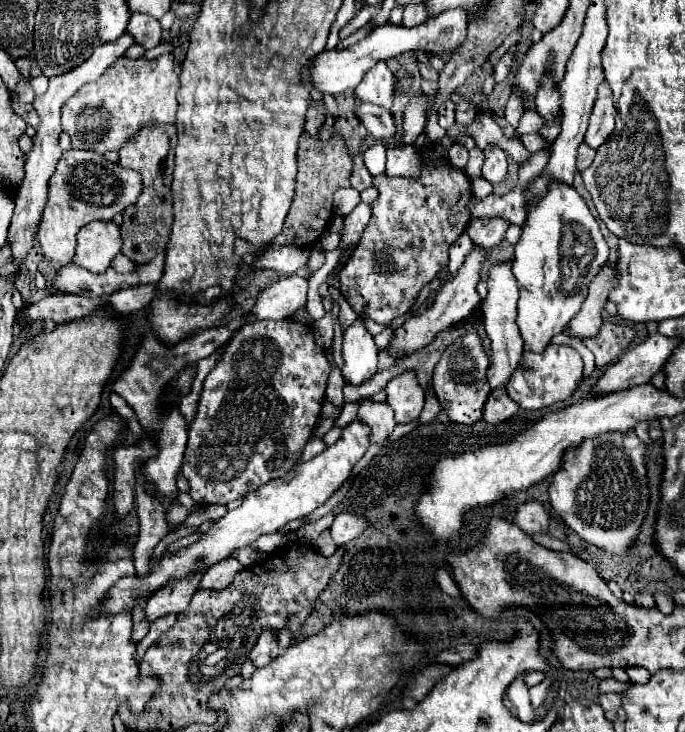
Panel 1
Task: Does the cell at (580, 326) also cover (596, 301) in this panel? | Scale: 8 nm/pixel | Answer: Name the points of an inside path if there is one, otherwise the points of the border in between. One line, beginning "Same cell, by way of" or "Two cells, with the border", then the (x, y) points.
Same cell, by way of (585, 313)

